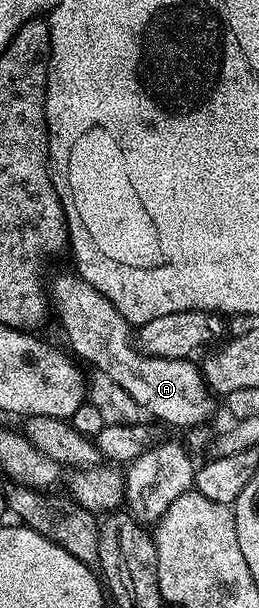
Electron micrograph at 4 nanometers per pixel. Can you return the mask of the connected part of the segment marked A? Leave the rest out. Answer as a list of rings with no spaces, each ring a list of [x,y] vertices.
[[[79,276],[73,277],[72,279],[60,277],[54,285],[55,291],[60,293],[54,305],[55,308],[57,305],[58,308],[65,309],[62,313],[66,321],[64,333],[72,344],[71,352],[78,353],[86,360],[99,365],[102,368],[99,370],[105,371],[109,380],[118,383],[118,387],[122,387],[122,391],[126,391],[130,399],[137,401],[145,414],[153,413],[154,416],[170,425],[181,425],[184,431],[203,426],[205,424],[203,421],[210,420],[212,412],[216,409],[216,401],[212,398],[215,396],[213,390],[209,389],[207,381],[204,380],[203,372],[193,362],[194,360],[153,357],[141,351],[134,344],[133,334],[132,337],[128,334],[130,322],[91,283]]]

